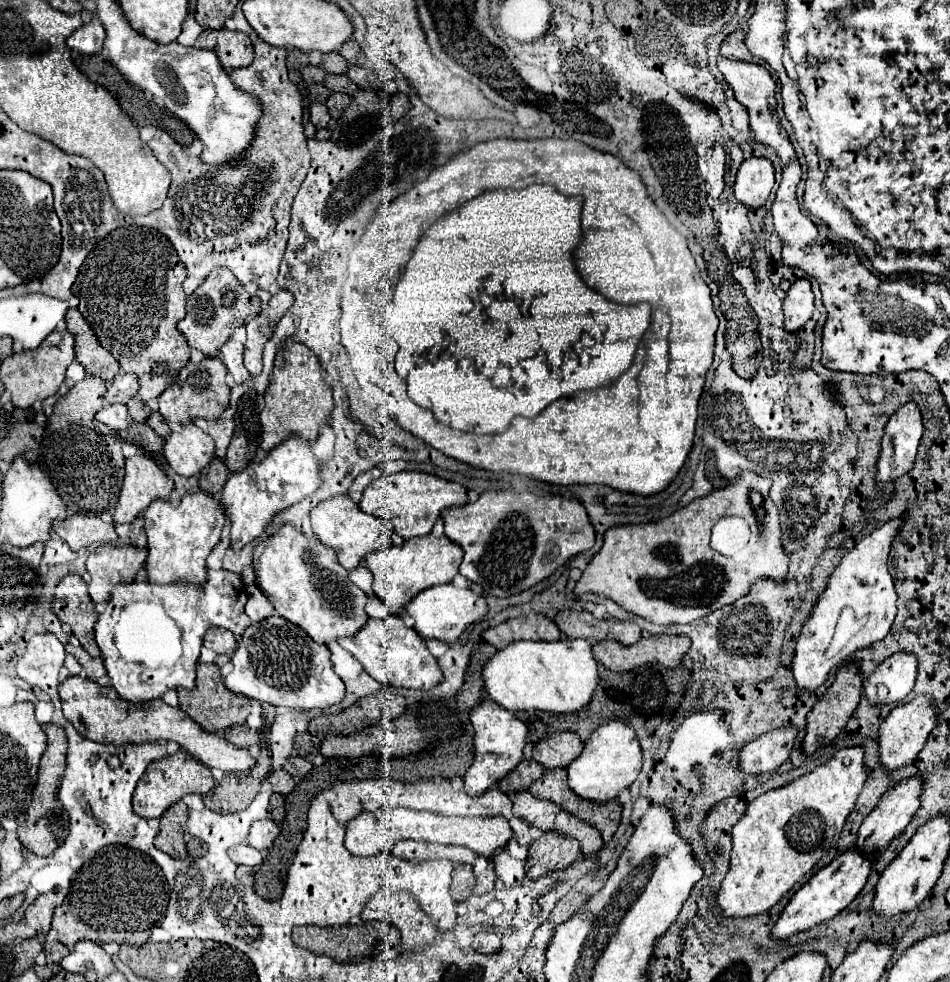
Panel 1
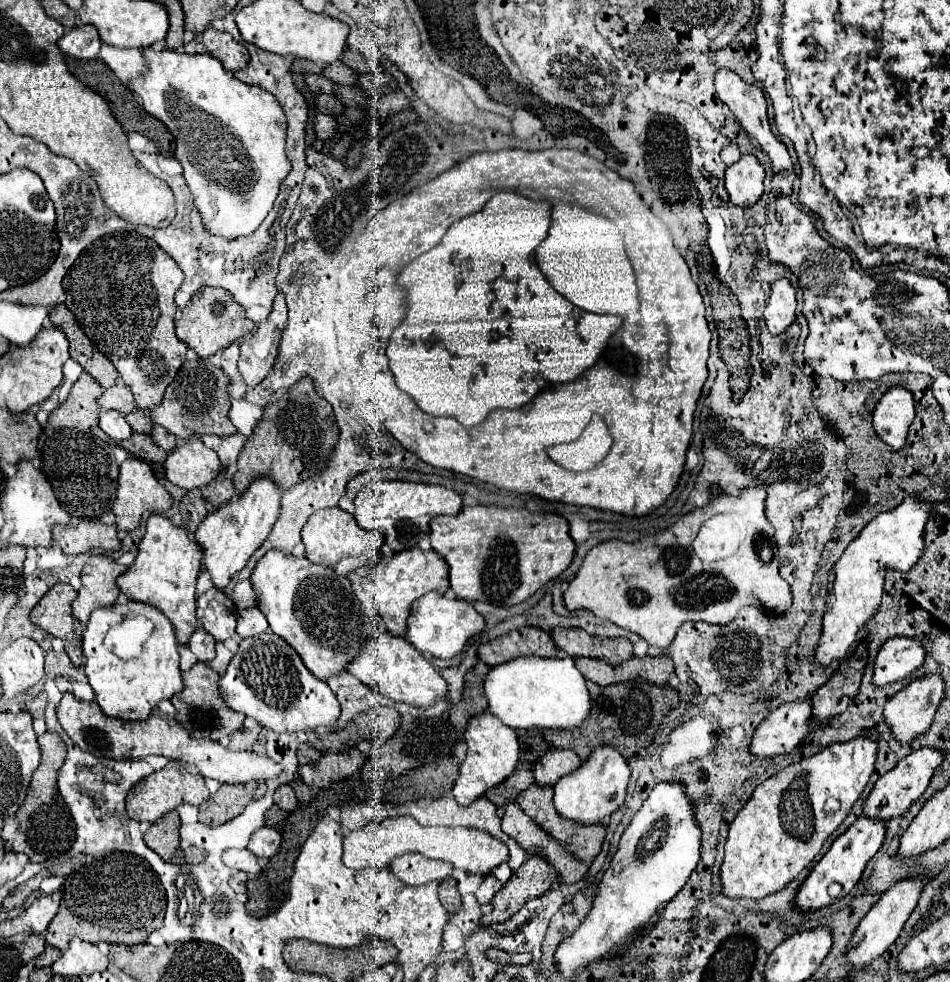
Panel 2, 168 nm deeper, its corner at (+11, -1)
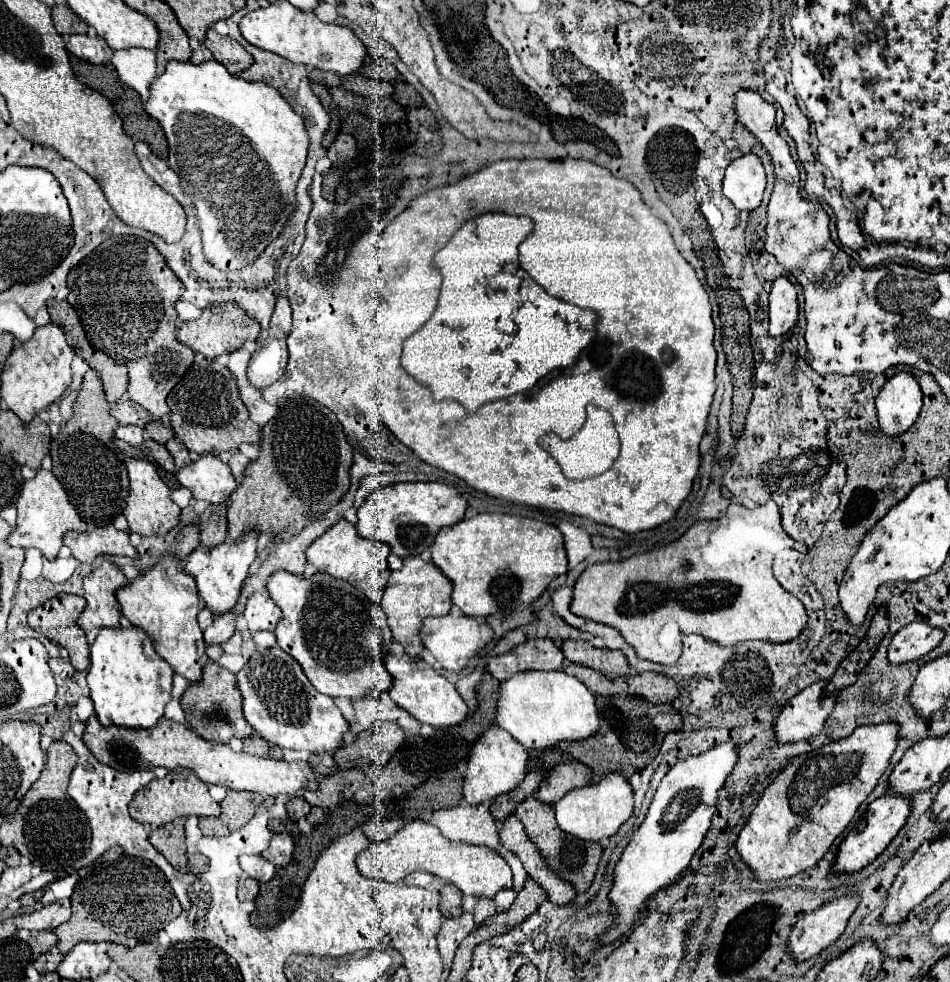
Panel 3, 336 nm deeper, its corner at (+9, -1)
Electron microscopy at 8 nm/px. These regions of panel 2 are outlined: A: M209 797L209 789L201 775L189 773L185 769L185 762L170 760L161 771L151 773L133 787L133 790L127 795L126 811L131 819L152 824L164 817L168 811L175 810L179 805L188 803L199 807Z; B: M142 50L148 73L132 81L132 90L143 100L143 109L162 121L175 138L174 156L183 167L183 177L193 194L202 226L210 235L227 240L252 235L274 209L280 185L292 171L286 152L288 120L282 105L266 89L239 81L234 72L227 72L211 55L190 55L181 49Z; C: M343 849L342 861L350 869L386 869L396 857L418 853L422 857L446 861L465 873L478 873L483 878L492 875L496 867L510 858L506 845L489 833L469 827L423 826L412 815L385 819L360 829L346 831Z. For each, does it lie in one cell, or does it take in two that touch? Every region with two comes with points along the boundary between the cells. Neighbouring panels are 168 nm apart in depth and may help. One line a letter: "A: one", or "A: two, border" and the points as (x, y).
A: one
B: one
C: one

